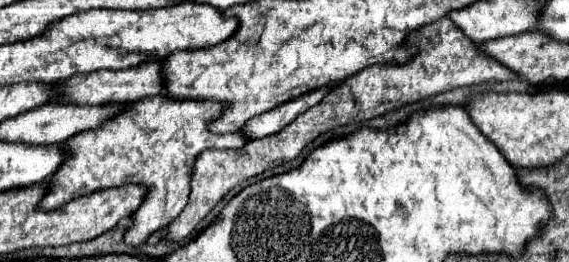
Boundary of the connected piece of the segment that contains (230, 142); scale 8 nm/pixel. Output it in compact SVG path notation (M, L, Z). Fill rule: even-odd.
M165 94L127 104L121 114L101 128L81 132L65 142L67 160L53 174L51 190L41 200L41 206L53 210L101 188L129 182L147 184L151 192L137 214L133 214L133 226L125 234L125 242L131 246L145 242L149 234L173 222L185 208L191 192L193 162L203 150L239 150L247 144L243 130L229 134L213 134L209 130L209 124L221 116L223 108L223 102L217 100L171 100Z

